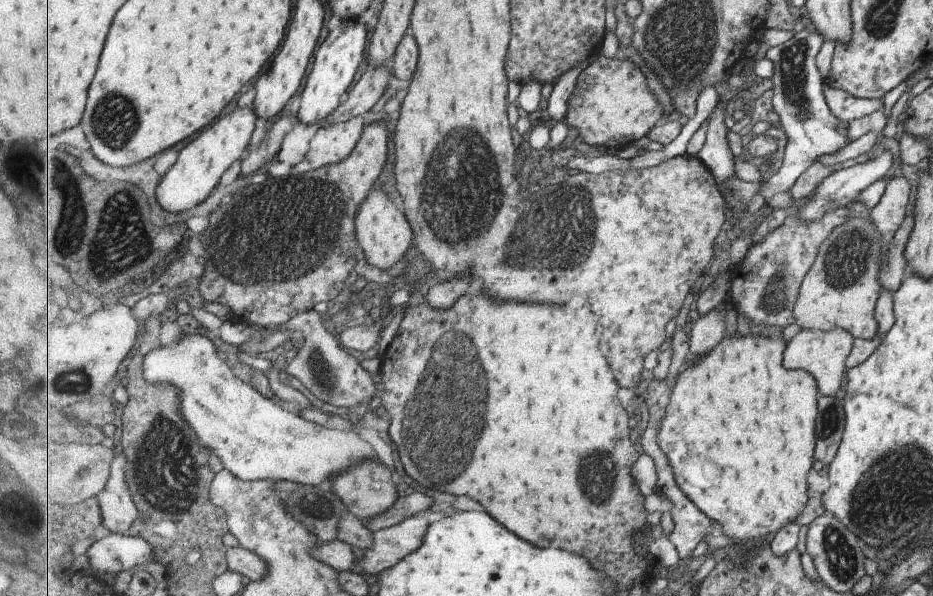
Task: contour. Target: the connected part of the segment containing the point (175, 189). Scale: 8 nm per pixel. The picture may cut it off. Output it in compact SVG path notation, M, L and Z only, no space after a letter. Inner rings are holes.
M254 105L248 108L236 106L230 114L215 122L214 126L209 126L206 132L202 132L190 146L180 152L178 162L163 177L157 192L160 204L164 208L168 206L172 212L184 212L214 197L214 190L224 178L222 175L236 160L243 160L248 154L249 146L256 139L256 126L258 114Z

